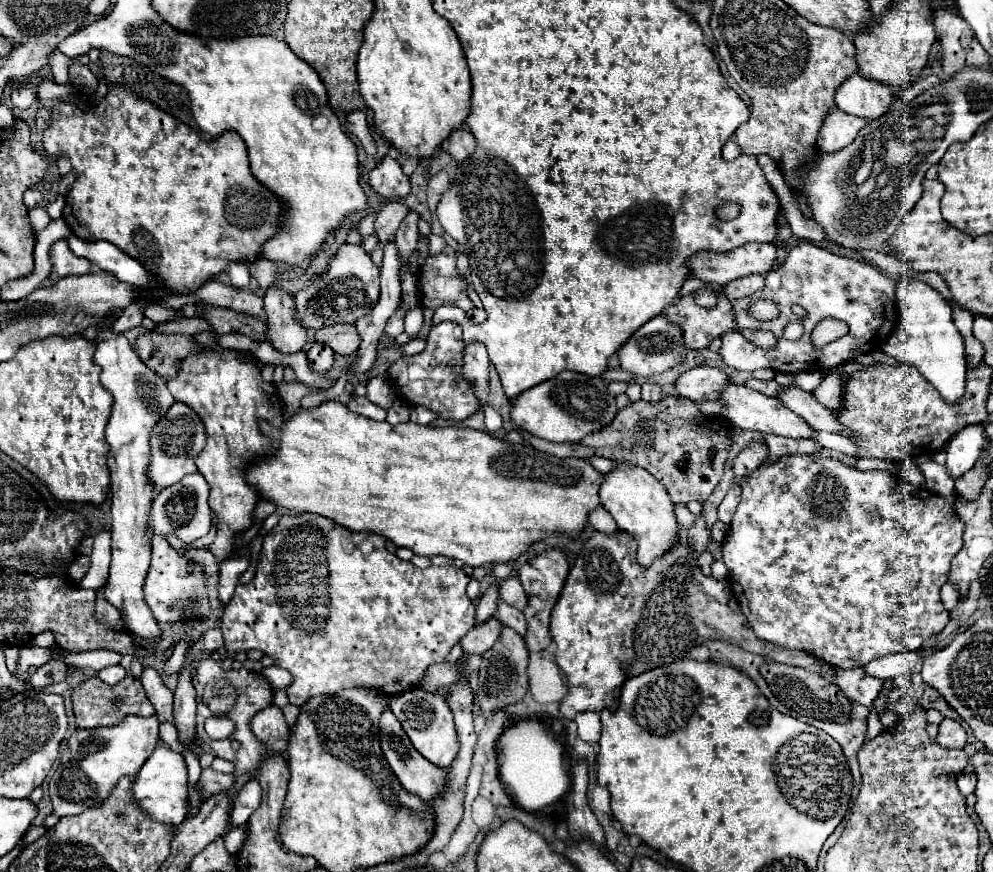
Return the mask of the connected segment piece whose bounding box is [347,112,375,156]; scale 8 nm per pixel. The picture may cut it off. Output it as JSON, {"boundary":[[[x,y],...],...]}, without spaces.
{"boundary":[[[351,112],[351,114],[347,114],[347,128],[349,128],[349,132],[353,136],[357,136],[357,140],[361,142],[361,146],[365,148],[365,152],[369,156],[375,156],[375,142],[371,138],[365,114],[363,112]]]}

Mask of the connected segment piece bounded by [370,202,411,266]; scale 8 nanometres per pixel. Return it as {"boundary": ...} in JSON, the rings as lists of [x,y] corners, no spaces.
{"boundary":[[[389,202],[381,208],[381,212],[375,216],[375,230],[377,230],[377,237],[379,244],[370,253],[370,256],[377,265],[381,265],[383,257],[383,249],[385,242],[395,238],[395,232],[399,228],[399,224],[405,220],[405,216],[409,214],[409,206],[403,202]]]}

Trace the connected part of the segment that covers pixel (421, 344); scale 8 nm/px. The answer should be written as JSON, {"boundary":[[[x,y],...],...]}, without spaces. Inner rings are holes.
{"boundary":[[[415,338],[415,340],[411,340],[409,344],[405,344],[405,346],[401,346],[401,350],[403,350],[403,354],[405,356],[415,356],[415,354],[419,354],[419,352],[423,352],[423,348],[425,348],[425,338]]]}

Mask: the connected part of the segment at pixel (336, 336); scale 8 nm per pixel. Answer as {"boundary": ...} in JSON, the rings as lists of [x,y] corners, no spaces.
{"boundary":[[[333,324],[333,326],[319,328],[315,332],[315,340],[331,346],[341,356],[355,354],[361,344],[361,336],[359,336],[355,324]]]}

